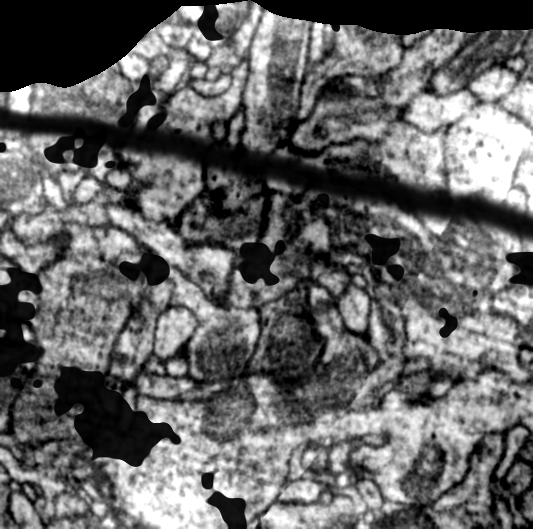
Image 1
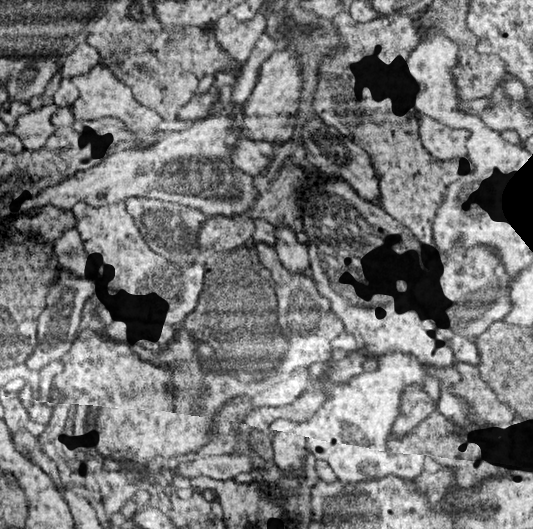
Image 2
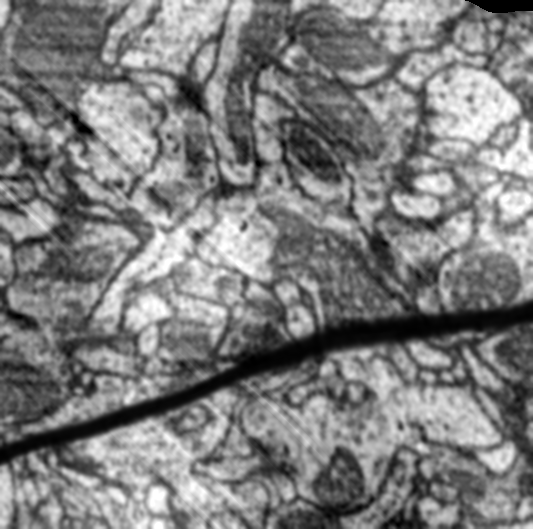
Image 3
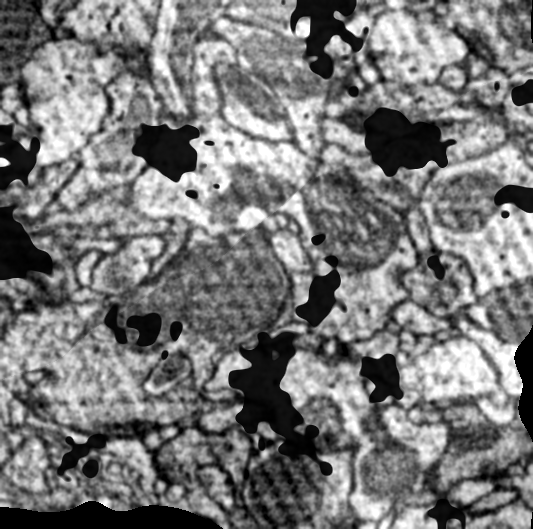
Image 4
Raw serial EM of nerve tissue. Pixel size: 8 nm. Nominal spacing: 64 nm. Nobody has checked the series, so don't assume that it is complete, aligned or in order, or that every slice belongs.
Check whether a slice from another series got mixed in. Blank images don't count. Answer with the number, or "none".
none

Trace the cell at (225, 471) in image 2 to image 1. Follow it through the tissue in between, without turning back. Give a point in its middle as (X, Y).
(302, 491)

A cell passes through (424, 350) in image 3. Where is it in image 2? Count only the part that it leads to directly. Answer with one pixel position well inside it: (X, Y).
(465, 351)

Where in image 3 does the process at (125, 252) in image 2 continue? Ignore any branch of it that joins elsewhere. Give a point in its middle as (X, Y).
(190, 338)

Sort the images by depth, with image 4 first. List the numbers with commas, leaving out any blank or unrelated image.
4, 3, 1, 2

